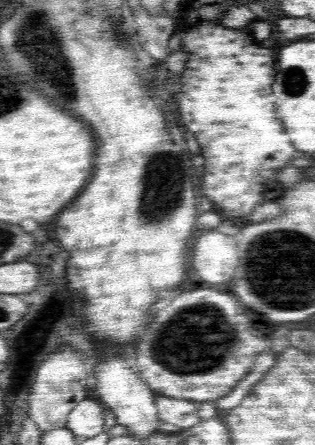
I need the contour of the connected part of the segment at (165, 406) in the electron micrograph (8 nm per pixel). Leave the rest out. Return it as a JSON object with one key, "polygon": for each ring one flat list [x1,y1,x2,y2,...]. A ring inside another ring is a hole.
{"polygon":[[158,395,159,399,155,399,157,405,159,419,163,423,171,423,178,427,193,427,199,423,199,405,196,401,175,399,174,397,167,397]]}

